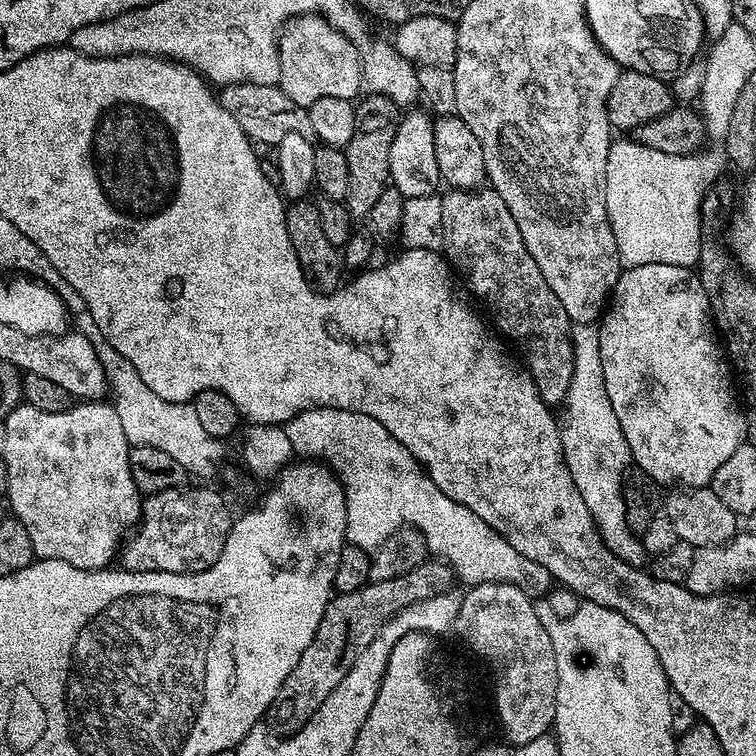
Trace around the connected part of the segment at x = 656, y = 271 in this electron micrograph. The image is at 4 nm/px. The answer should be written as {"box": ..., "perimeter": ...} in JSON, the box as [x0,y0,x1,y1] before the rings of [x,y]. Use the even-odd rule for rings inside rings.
{"box":[598,264,748,488],"perimeter":[[[633,264],[625,267],[620,273],[618,282],[612,287],[610,303],[598,324],[600,334],[600,353],[602,354],[602,374],[606,378],[606,398],[610,398],[610,406],[614,406],[614,414],[618,417],[618,426],[622,426],[622,434],[626,434],[626,442],[630,446],[632,464],[641,468],[650,478],[654,478],[661,486],[683,486],[690,488],[707,488],[711,485],[714,474],[738,446],[745,443],[748,421],[742,411],[738,392],[732,389],[733,369],[726,359],[725,349],[714,331],[710,319],[708,299],[704,293],[704,281],[696,276],[691,267],[682,264]]]}

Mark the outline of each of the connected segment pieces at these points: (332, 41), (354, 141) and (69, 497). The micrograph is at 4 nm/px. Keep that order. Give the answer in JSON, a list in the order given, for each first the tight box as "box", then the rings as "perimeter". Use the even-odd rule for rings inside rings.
[{"box":[276,15,361,109],"perimeter":[[[297,15],[296,19],[288,21],[278,37],[276,49],[280,59],[278,87],[290,102],[308,109],[318,98],[355,101],[361,95],[360,52],[323,15]]]},{"box":[343,95,398,218],"perimeter":[[[367,95],[358,104],[358,127],[354,138],[350,138],[347,148],[343,149],[349,166],[349,189],[343,203],[354,218],[371,217],[374,202],[389,191],[390,146],[398,123],[398,108],[386,96]],[[364,100],[364,101],[363,101]]]},{"box":[2,402,142,572],"perimeter":[[[22,402],[2,421],[2,427],[6,430],[6,450],[2,453],[2,462],[6,466],[6,474],[10,474],[6,503],[11,515],[20,520],[22,526],[26,526],[26,534],[30,534],[33,557],[41,560],[61,560],[70,566],[78,566],[91,572],[107,569],[111,565],[108,563],[117,559],[126,533],[139,525],[142,511],[142,493],[134,482],[134,474],[130,474],[130,445],[126,434],[122,434],[122,418],[118,418],[115,407],[108,402],[76,402],[71,408],[61,412],[43,412]]]}]

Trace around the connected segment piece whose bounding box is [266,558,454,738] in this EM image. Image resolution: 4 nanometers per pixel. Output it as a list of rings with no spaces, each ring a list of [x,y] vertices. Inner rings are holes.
[[[428,558],[409,573],[392,581],[369,582],[353,592],[333,595],[322,614],[322,622],[318,622],[314,642],[310,642],[310,646],[302,650],[298,666],[290,670],[286,682],[282,682],[271,708],[268,709],[267,727],[283,738],[306,726],[318,706],[322,706],[322,702],[326,702],[326,698],[334,694],[334,686],[338,686],[338,682],[346,678],[358,654],[362,654],[362,650],[366,650],[366,646],[374,642],[385,622],[415,609],[412,607],[423,600],[432,600],[435,596],[450,591],[452,580],[454,581],[454,573],[451,564],[445,564],[439,558]]]

